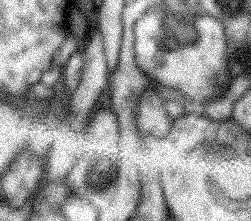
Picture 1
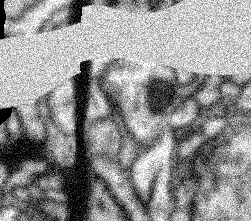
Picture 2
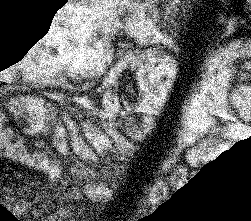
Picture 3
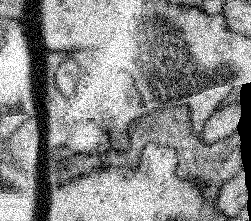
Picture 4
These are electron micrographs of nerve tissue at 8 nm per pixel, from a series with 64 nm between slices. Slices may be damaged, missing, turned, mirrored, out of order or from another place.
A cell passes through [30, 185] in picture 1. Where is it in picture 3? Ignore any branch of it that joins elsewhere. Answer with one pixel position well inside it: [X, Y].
[35, 117]

